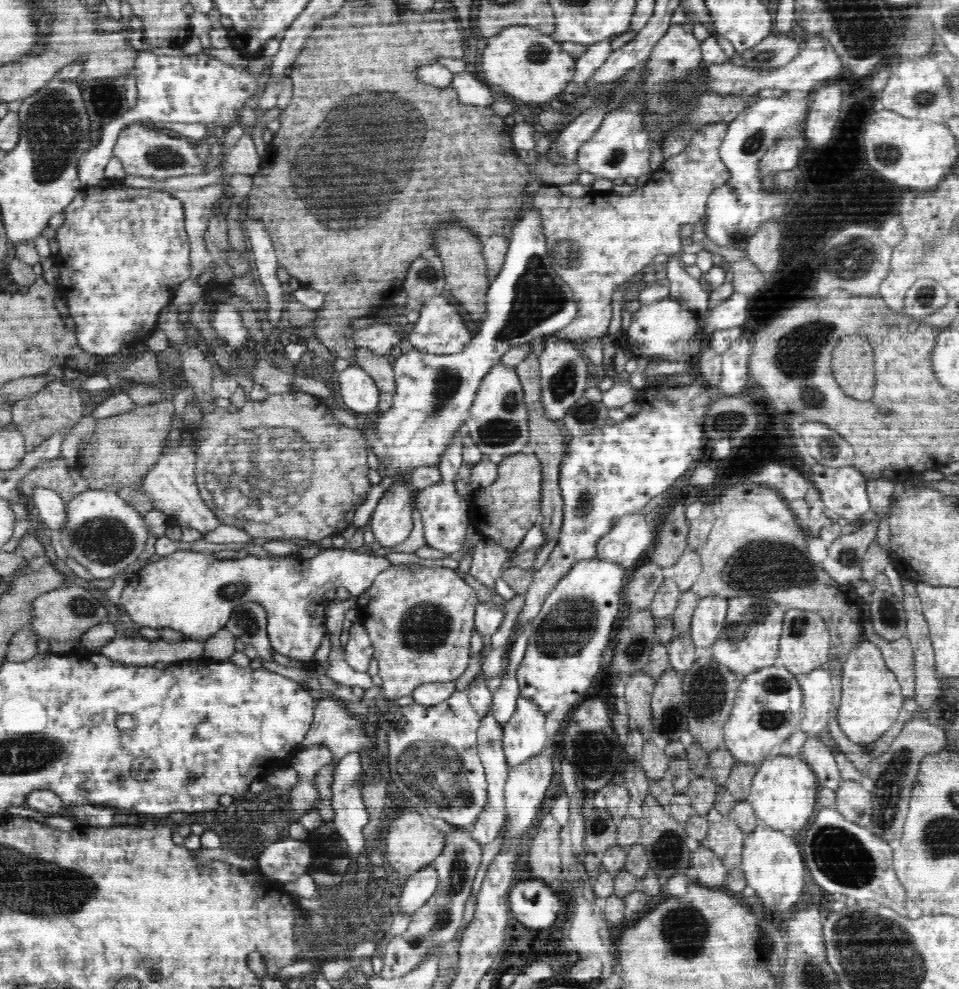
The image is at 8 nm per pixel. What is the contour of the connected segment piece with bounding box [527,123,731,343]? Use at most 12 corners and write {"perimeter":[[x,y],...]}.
{"perimeter":[[728,123],[628,196],[530,199],[555,272],[578,312],[558,339],[608,336],[612,295],[680,226],[707,215],[731,173]]}

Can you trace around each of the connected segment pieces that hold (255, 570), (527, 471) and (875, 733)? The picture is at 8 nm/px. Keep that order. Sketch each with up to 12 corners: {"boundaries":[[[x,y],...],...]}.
{"boundaries":[[[178,550],[121,593],[134,626],[207,641],[258,601],[278,654],[304,667],[324,592],[366,592],[363,550],[214,560]],[[534,453],[498,459],[476,489],[472,523],[514,554],[541,518]],[[862,640],[846,658],[837,720],[864,747],[898,718],[901,684]]]}

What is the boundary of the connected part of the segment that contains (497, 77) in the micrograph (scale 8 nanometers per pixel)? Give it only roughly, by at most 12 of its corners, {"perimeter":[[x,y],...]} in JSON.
{"perimeter":[[526,25],[489,38],[485,84],[550,101],[575,76],[562,44]]}

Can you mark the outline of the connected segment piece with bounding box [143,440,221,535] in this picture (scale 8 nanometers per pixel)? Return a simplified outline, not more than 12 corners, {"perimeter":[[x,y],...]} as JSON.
{"perimeter":[[165,440],[143,480],[167,526],[221,522],[202,500],[195,447]]}

